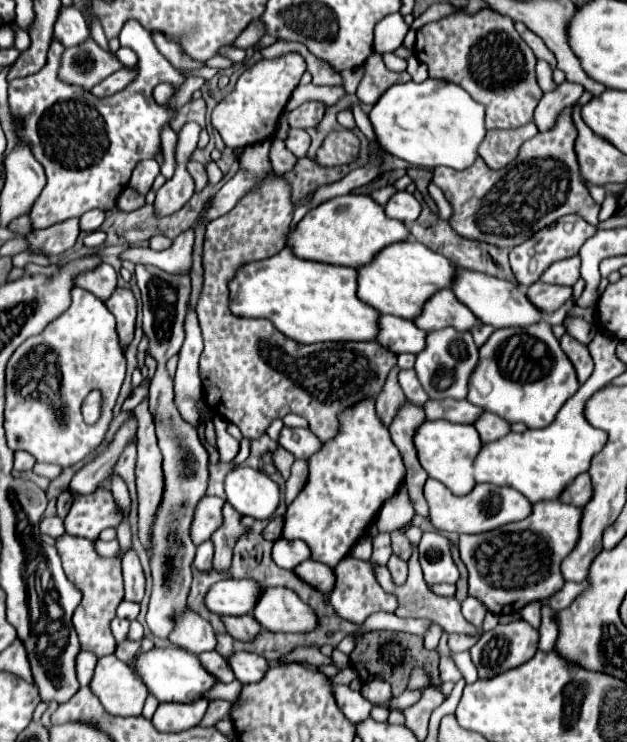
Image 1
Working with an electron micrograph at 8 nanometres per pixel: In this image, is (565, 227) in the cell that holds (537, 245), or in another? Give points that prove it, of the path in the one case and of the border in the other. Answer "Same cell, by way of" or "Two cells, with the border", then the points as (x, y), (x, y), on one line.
Same cell, by way of (550, 236)

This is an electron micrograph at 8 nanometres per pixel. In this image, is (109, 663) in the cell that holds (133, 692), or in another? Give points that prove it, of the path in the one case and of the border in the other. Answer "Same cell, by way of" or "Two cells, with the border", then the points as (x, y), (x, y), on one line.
Same cell, by way of (119, 683)

